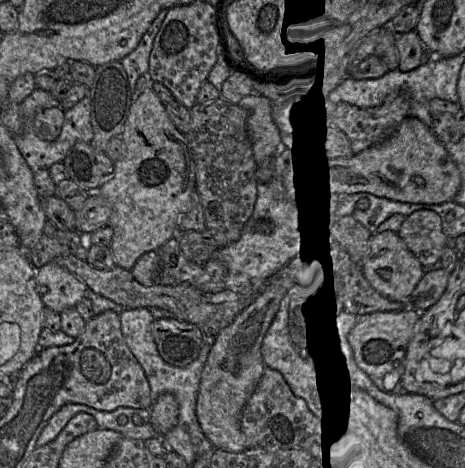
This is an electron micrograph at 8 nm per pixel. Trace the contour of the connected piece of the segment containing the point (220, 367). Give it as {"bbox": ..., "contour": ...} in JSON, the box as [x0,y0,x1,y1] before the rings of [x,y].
{"bbox":[196,264,295,452],"contour":[[[289,264],[280,268],[264,282],[263,290],[255,299],[240,311],[234,320],[214,338],[201,375],[196,416],[204,435],[216,449],[228,452],[242,452],[247,449],[246,438],[240,427],[241,413],[263,373],[265,364],[261,355],[261,344],[283,297],[295,282],[293,275],[295,275],[293,274],[293,268],[290,268]]]}

